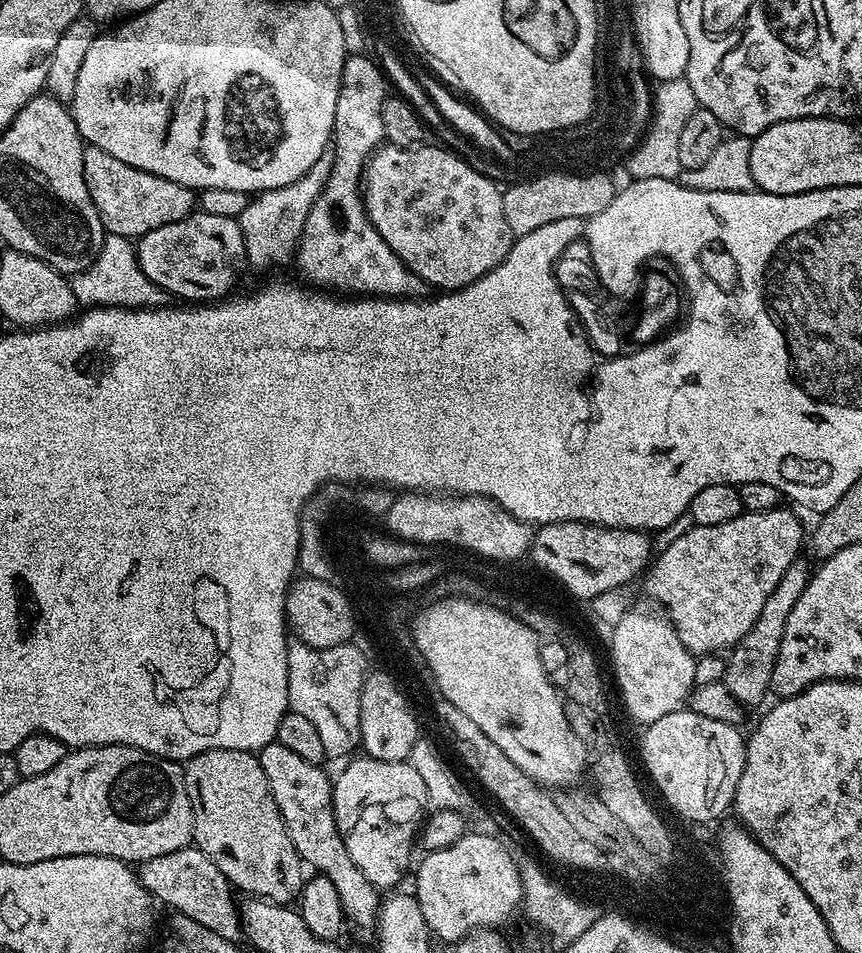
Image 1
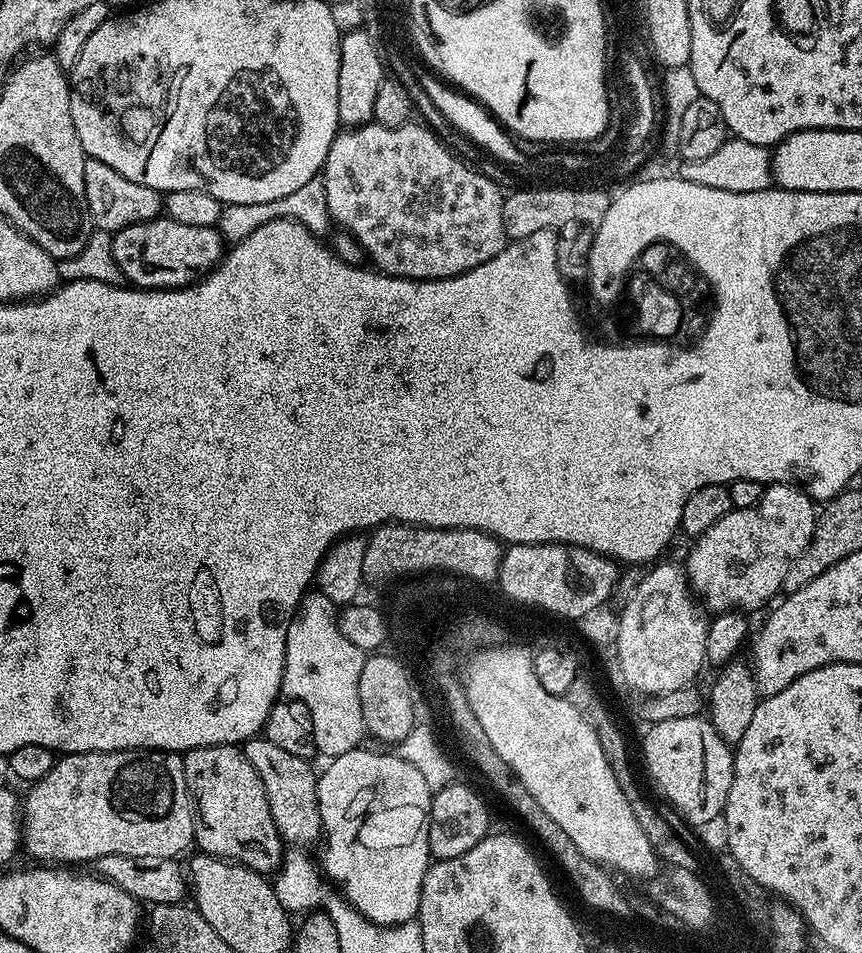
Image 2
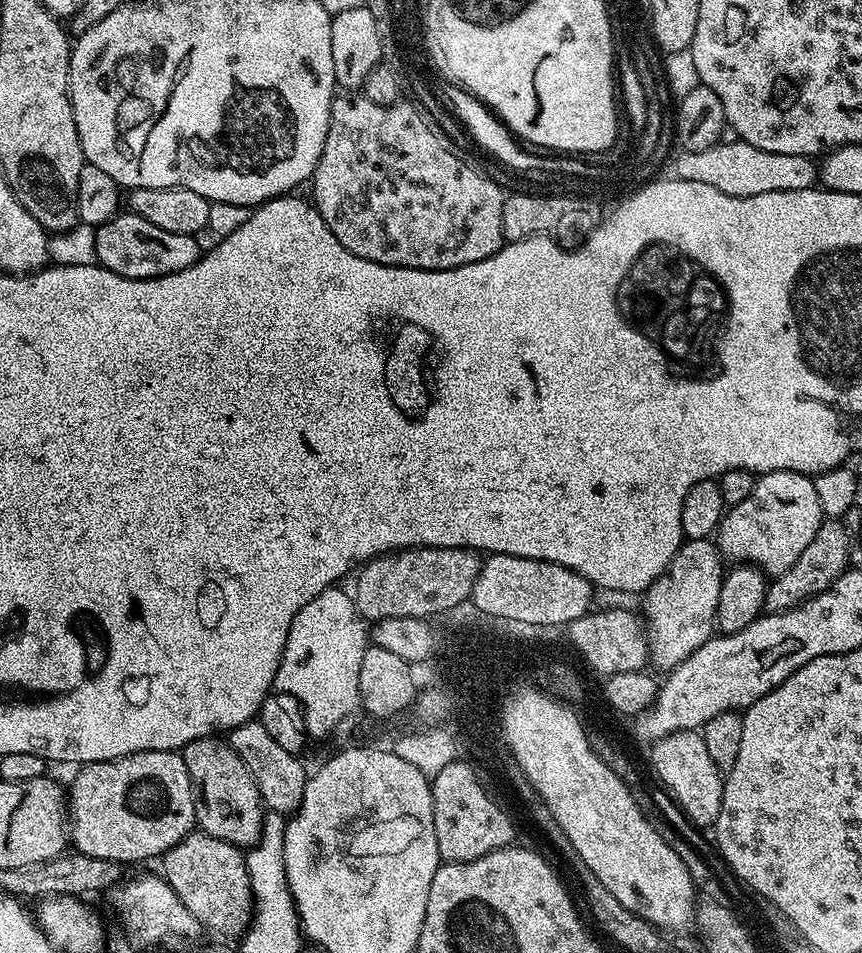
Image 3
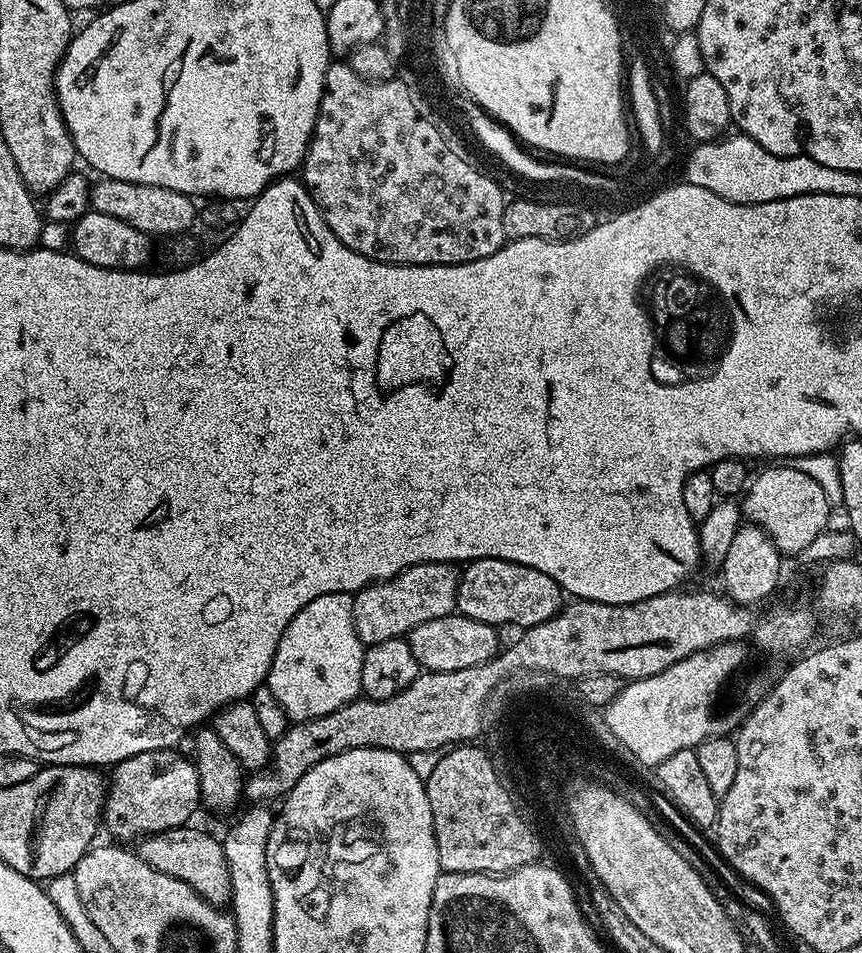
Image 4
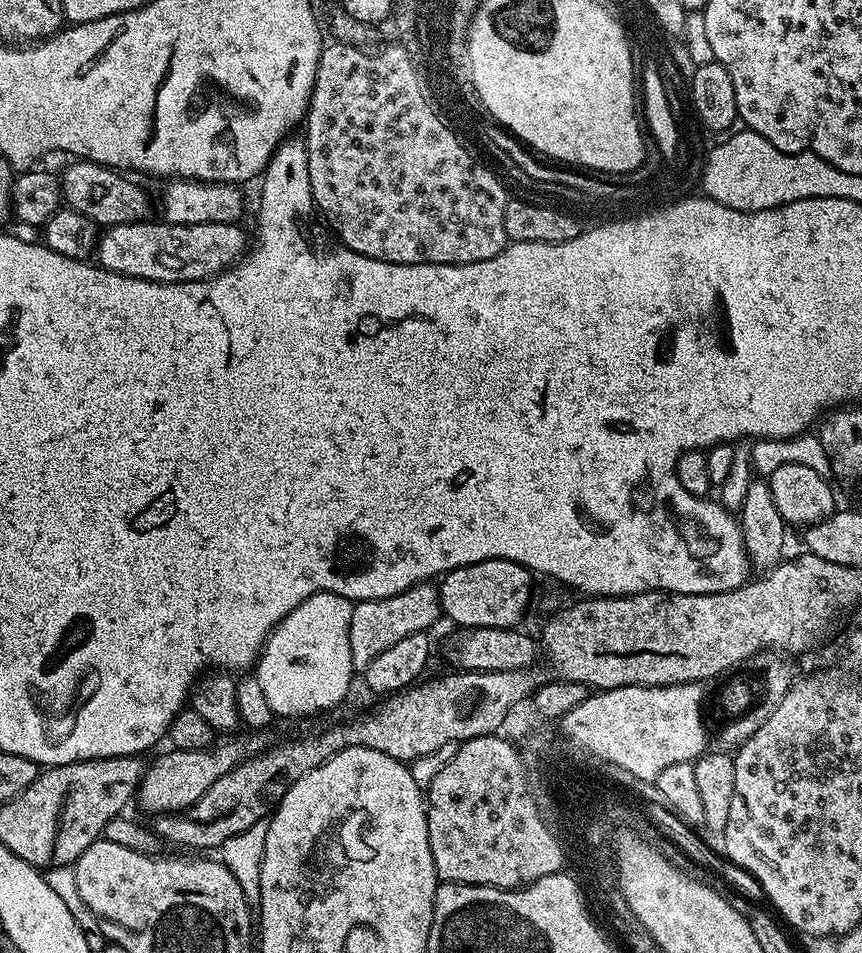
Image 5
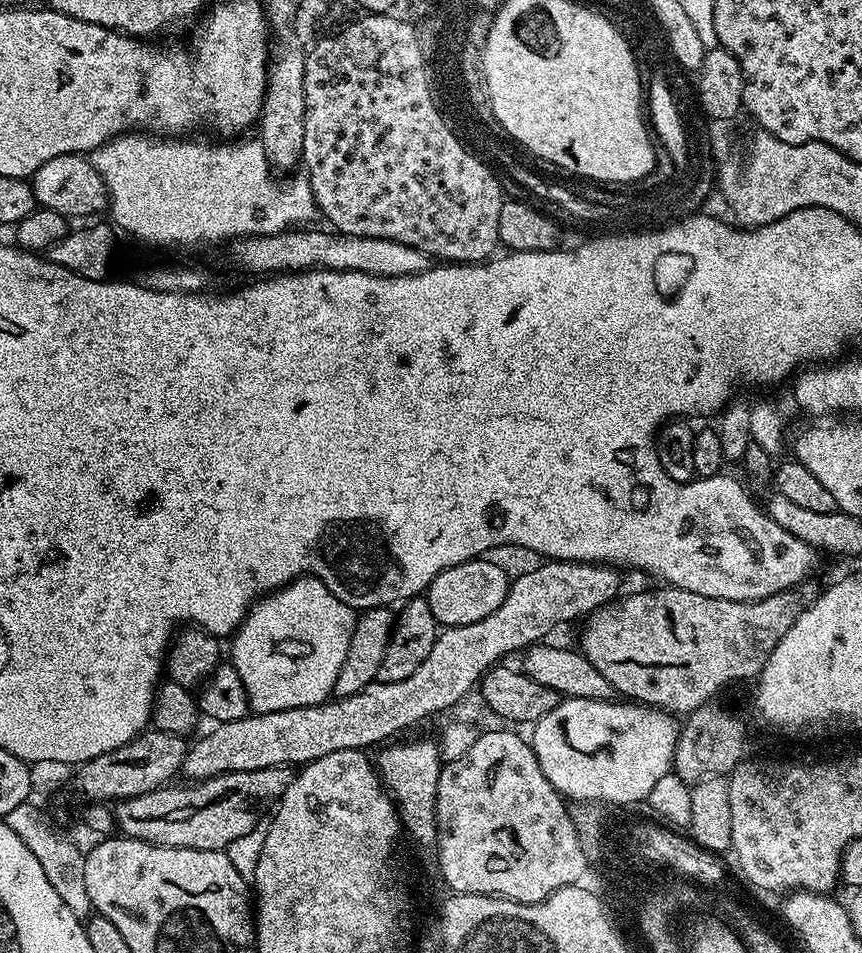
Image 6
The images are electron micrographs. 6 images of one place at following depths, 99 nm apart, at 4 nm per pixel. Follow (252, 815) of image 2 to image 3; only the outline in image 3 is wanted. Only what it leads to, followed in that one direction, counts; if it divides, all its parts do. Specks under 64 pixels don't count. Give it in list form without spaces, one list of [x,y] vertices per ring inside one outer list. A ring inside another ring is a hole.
[[[203,736],[190,742],[182,755],[196,794],[199,831],[237,846],[255,844],[264,825],[266,809],[250,770],[246,770],[246,762],[234,754],[227,742],[216,736]]]

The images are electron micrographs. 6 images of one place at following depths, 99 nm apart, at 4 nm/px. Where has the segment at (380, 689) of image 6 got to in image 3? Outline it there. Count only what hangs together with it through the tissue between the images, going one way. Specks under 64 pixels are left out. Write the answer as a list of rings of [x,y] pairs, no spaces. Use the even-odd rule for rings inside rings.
[[[179,751],[131,752],[116,760],[99,760],[83,765],[76,781],[66,792],[69,839],[73,849],[83,856],[102,858],[119,864],[163,857],[197,827],[196,794]]]

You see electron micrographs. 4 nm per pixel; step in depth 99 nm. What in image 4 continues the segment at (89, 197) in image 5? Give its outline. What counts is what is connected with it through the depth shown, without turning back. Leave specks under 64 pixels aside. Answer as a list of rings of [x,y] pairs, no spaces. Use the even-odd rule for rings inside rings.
[[[100,178],[90,188],[90,208],[93,212],[110,214],[110,218],[118,218],[118,222],[126,222],[126,226],[134,226],[134,230],[142,230],[146,235],[179,237],[192,223],[198,220],[197,201],[178,190],[170,190],[166,186],[150,186],[138,182],[122,182]]]

